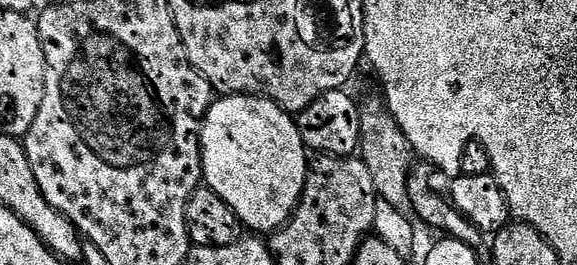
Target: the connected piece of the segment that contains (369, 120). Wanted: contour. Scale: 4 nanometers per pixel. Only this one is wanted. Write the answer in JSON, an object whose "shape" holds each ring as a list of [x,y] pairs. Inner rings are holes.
{"shape":[[[379,96],[376,97],[370,98],[366,103],[363,102],[360,111],[358,153],[366,163],[366,167],[370,167],[370,175],[374,175],[374,187],[379,200],[408,215],[412,213],[412,204],[408,194],[408,178],[412,175],[414,150],[406,139],[402,127],[392,118],[392,113],[387,109],[385,102]]]}

